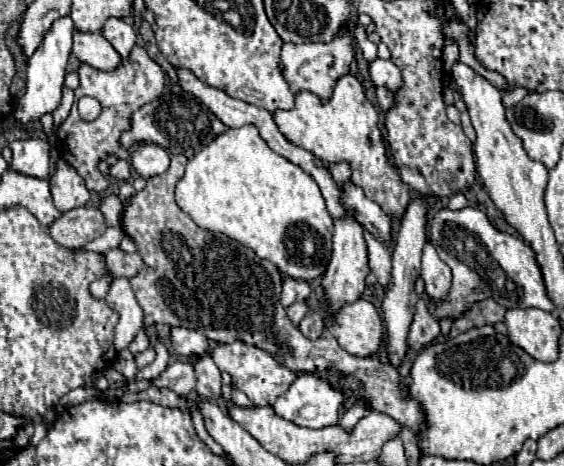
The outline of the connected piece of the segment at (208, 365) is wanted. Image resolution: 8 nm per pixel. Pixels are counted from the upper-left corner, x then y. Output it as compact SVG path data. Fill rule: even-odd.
M206 354L196 362L196 392L206 400L218 400L222 396L222 378L212 356Z

